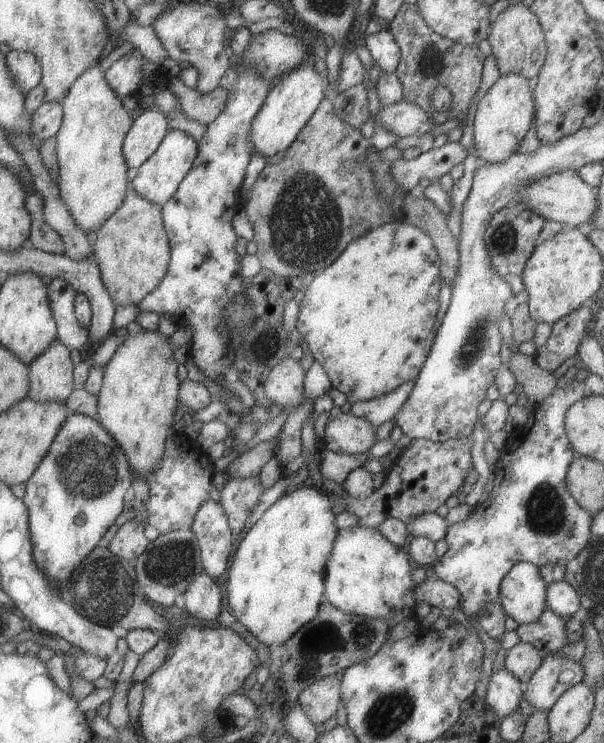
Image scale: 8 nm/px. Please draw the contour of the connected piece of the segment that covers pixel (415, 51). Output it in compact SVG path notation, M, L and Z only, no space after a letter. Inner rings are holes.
M402 3L400 10L393 16L393 19L386 25L386 30L393 36L395 43L400 51L400 62L394 74L402 87L404 100L414 103L420 110L423 110L434 122L440 124L444 119L452 119L459 113L465 118L471 98L481 84L481 71L484 62L484 56L479 52L477 45L461 45L453 42L451 39L437 35L423 20L418 12L417 6L413 3ZM438 84L444 87L450 93L450 108L443 114L439 113L430 103L430 97L433 90L436 90Z

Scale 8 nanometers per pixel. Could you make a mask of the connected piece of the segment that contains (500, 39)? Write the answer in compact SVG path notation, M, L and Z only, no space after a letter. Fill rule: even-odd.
M523 4L509 5L490 24L487 40L491 45L492 55L497 61L499 74L516 73L527 81L538 76L546 56L544 35L537 18Z

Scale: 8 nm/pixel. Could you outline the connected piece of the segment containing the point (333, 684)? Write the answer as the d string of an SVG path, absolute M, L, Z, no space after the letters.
M338 675L327 676L308 685L297 698L302 712L317 726L336 714L340 702Z

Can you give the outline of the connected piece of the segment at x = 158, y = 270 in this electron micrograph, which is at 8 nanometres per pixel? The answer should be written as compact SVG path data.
M129 186L118 208L92 234L92 252L100 278L114 306L134 303L151 293L165 276L170 247L160 206L148 202Z

